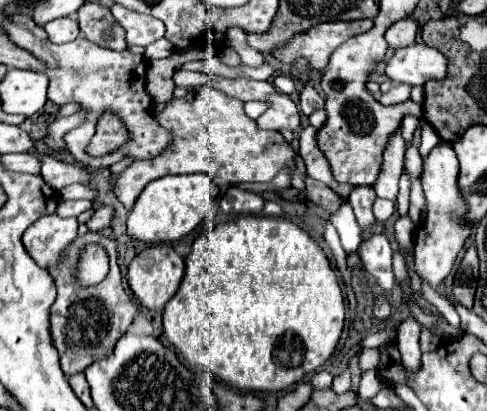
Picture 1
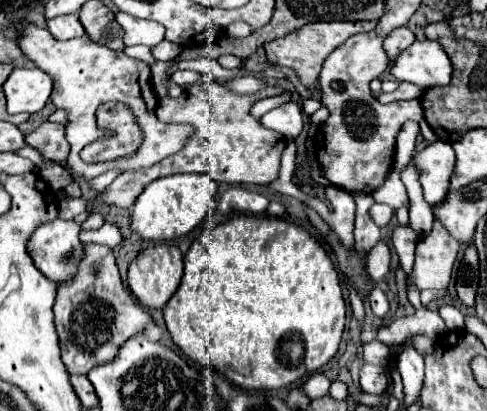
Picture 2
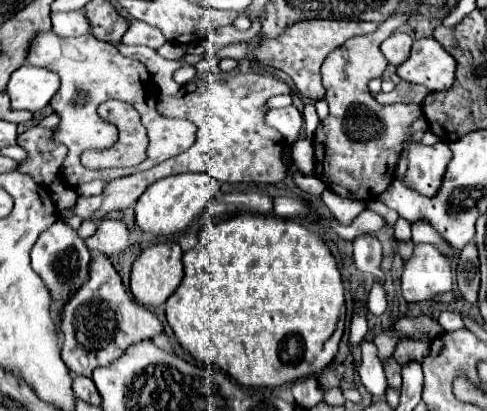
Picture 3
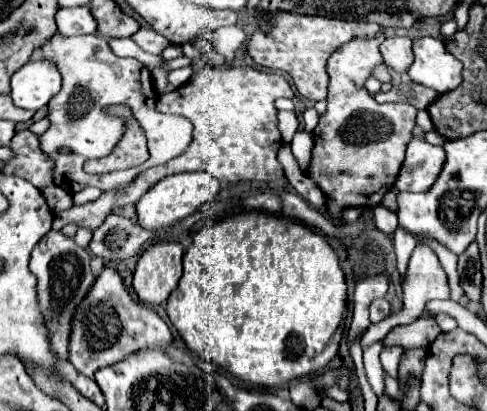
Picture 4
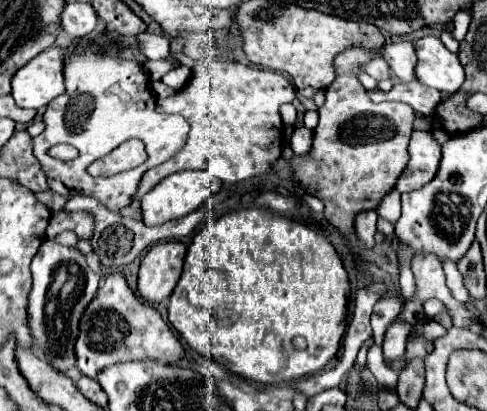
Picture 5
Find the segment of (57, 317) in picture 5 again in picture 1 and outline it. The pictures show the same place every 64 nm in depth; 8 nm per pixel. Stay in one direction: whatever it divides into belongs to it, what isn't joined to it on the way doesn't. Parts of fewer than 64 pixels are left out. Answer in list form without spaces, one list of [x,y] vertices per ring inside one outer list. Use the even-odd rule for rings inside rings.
[[[58,214],[42,216],[36,224],[32,224],[24,236],[24,248],[34,258],[34,262],[50,270],[58,266],[64,258],[66,248],[74,242],[78,230],[76,218],[60,218]]]

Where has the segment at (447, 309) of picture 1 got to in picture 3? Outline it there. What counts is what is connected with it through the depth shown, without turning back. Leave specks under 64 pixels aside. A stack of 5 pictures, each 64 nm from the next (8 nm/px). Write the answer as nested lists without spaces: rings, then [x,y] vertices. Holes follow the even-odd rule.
[[[442,310],[440,316],[438,316],[438,324],[440,324],[446,332],[452,332],[452,330],[462,328],[460,316],[458,316],[456,312],[452,312],[452,310]]]

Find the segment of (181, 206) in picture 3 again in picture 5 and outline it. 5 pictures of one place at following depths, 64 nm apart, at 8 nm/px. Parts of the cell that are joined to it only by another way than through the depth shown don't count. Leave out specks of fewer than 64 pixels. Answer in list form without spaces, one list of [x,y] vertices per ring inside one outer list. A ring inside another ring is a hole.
[[[182,170],[174,172],[168,178],[164,178],[158,186],[154,186],[148,194],[142,198],[142,214],[144,214],[144,224],[150,226],[160,226],[168,220],[182,218],[190,212],[194,212],[198,206],[204,204],[204,200],[220,190],[220,182],[216,176],[212,176],[208,170]]]

